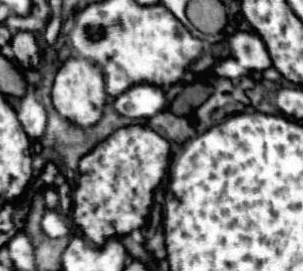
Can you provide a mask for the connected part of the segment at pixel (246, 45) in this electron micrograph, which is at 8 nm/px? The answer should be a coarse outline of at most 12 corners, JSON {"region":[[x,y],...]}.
{"region":[[234,32],[226,38],[232,58],[246,70],[272,66],[256,34]]}

